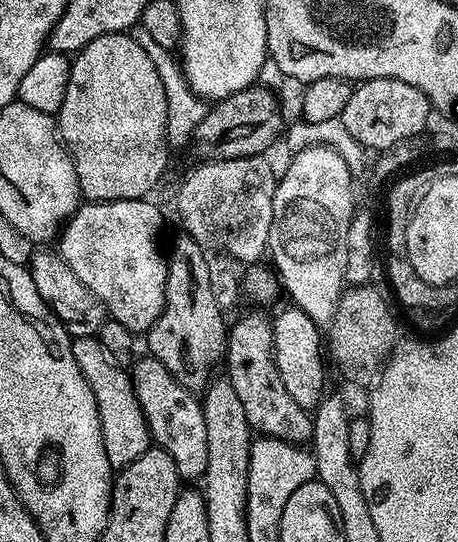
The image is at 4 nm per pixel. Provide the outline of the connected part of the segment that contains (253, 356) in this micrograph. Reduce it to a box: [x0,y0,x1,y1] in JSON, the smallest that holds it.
[226,314,312,444]

